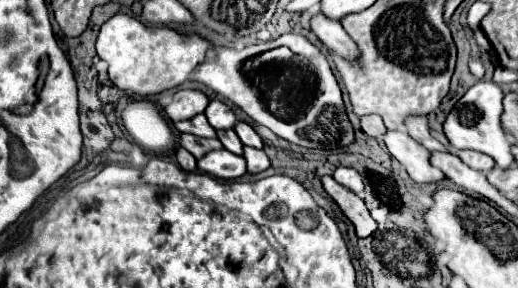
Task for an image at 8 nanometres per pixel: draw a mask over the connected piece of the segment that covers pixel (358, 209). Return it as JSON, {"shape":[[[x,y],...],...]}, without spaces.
{"shape":[[[330,175],[322,177],[322,187],[336,201],[340,211],[354,223],[358,237],[368,237],[376,231],[376,221],[370,217],[368,207],[356,193],[352,193],[350,189],[336,183]]]}

